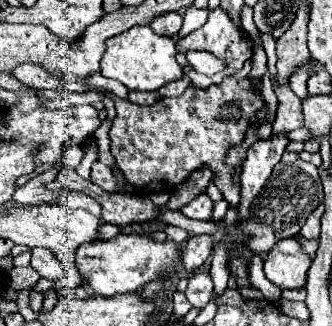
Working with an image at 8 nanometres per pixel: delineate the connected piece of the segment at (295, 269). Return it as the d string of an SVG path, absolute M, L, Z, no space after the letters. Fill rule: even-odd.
M286 238L268 252L264 260L264 274L280 290L300 290L306 284L310 262L312 260L304 254L298 242L294 238Z

